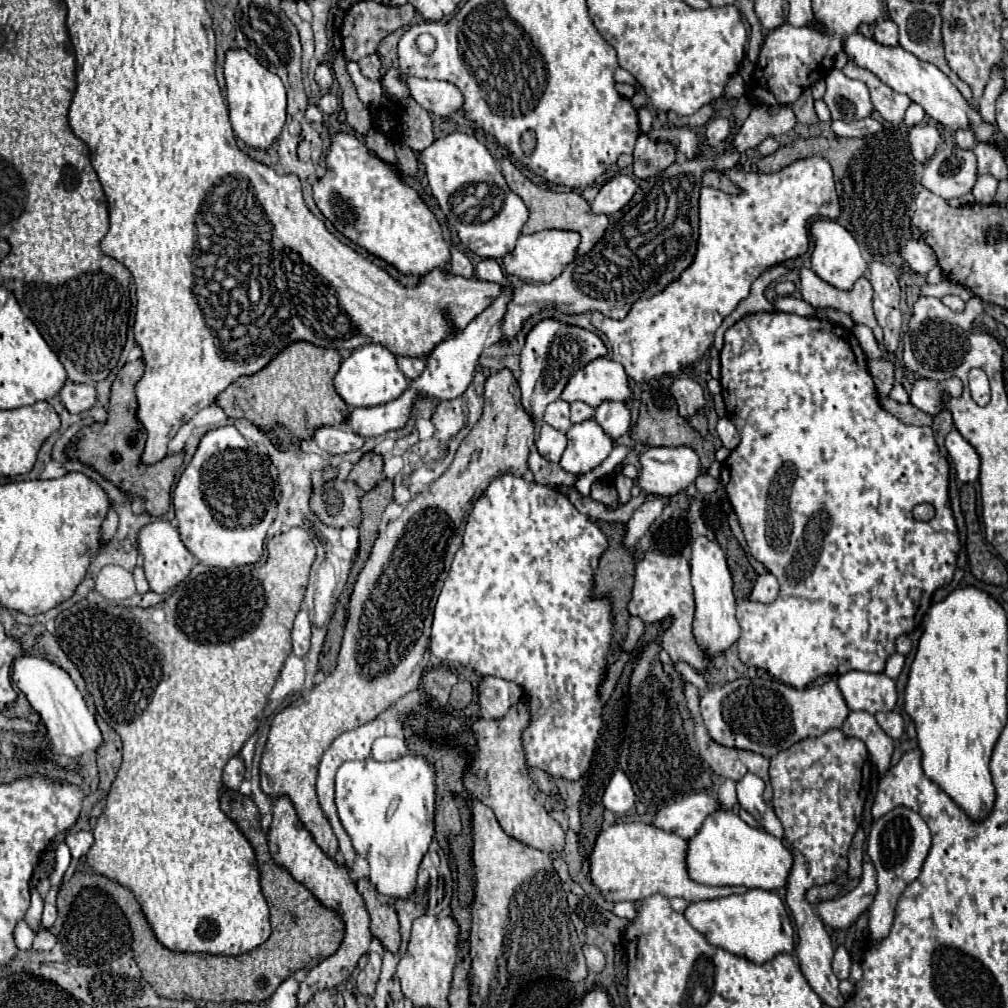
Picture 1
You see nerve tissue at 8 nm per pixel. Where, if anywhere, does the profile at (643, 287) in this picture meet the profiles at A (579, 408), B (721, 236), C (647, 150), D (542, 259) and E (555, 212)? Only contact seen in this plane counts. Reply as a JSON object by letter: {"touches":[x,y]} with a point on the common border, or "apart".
{"A":"apart","B":{"touches":[670,281]},"C":{"touches":[669,166]},"D":{"touches":[554,277]},"E":{"touches":[597,242]}}

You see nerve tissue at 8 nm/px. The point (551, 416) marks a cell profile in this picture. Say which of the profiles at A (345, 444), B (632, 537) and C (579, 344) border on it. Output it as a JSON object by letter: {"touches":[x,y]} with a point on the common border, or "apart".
{"A":"apart","B":"apart","C":{"touches":[545,408]}}

